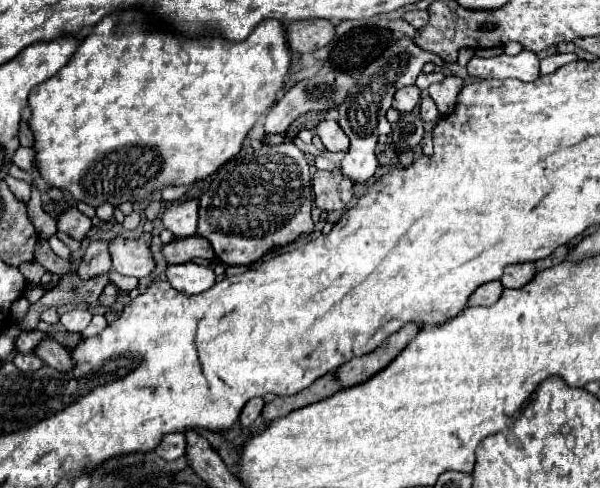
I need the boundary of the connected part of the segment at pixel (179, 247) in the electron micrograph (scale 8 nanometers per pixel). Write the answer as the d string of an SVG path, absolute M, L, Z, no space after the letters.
M188 236L188 238L174 238L170 244L164 246L164 256L168 264L184 264L194 258L214 258L214 250L210 248L210 242L202 236Z

